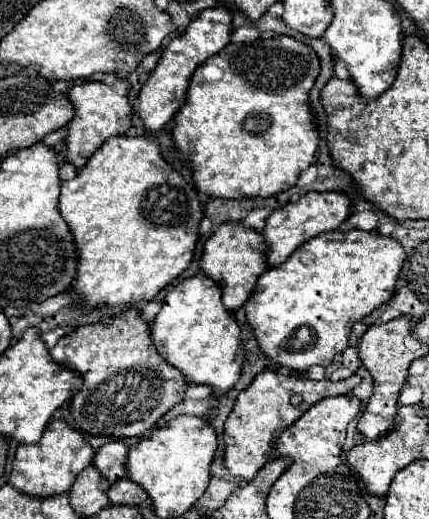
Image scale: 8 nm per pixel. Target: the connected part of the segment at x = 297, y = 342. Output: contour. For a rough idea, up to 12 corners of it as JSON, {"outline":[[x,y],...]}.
{"outline":[[330,231],[244,305],[272,365],[304,373],[392,297],[396,239]]}

